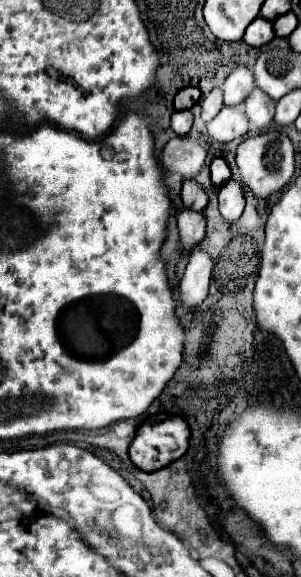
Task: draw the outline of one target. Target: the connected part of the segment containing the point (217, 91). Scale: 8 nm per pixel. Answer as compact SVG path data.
M214 88L204 100L202 100L202 120L210 122L220 110L222 110L222 88Z

